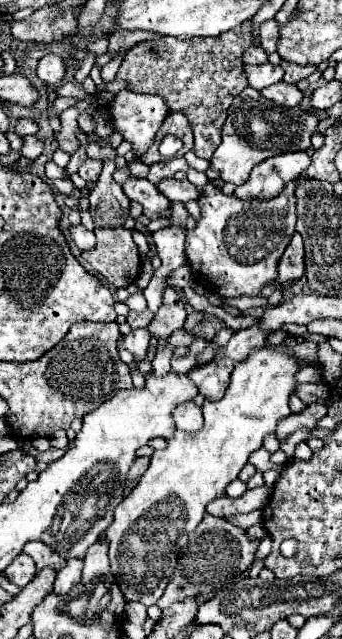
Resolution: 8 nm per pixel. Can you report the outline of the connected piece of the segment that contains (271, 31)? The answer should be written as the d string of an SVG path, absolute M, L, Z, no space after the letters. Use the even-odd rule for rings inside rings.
M275 19L265 21L259 27L259 37L261 37L261 45L267 53L273 53L277 49L277 41L279 41L279 23Z

